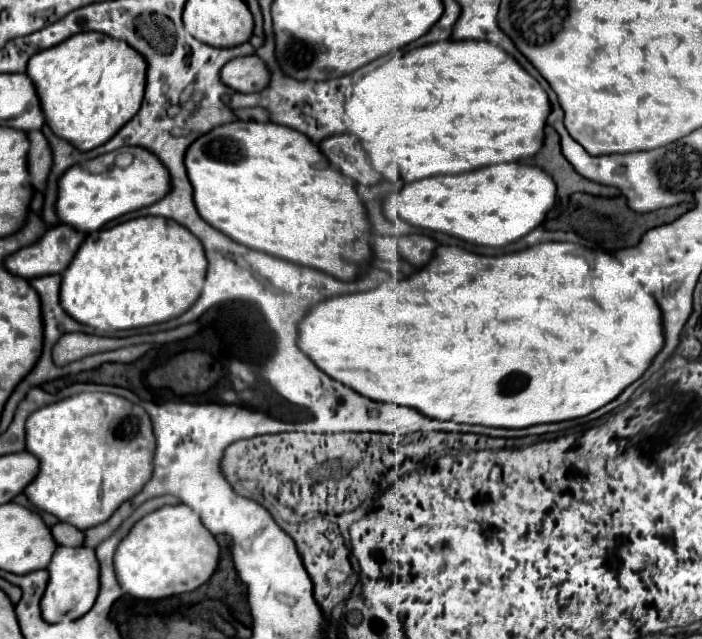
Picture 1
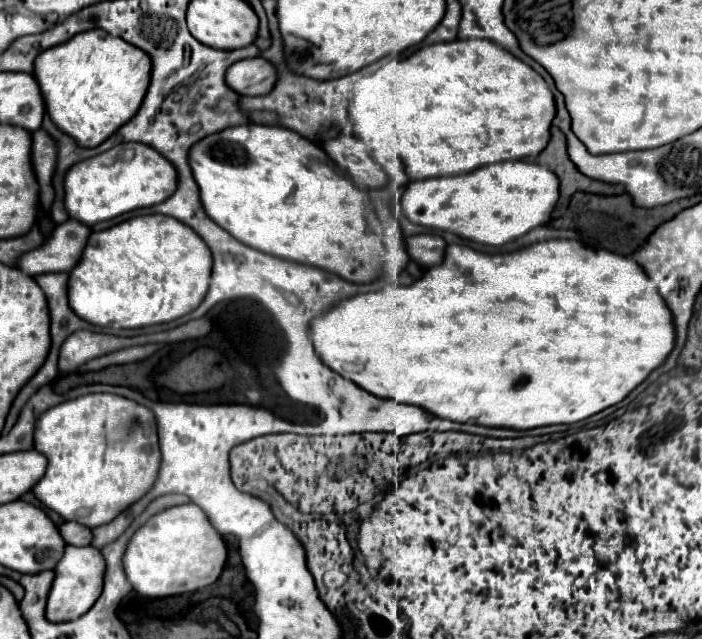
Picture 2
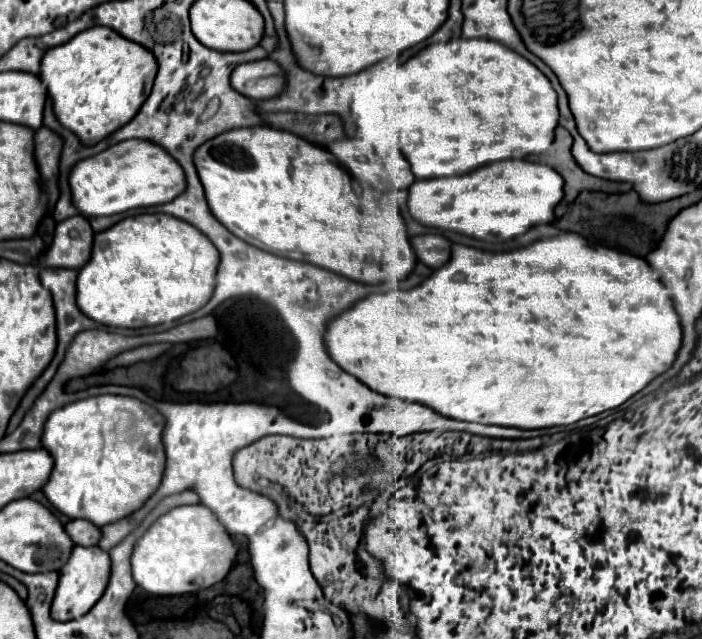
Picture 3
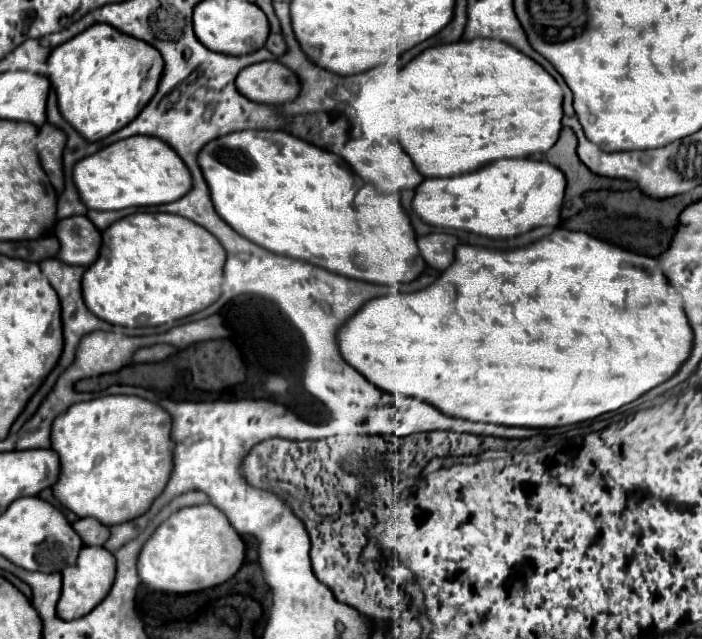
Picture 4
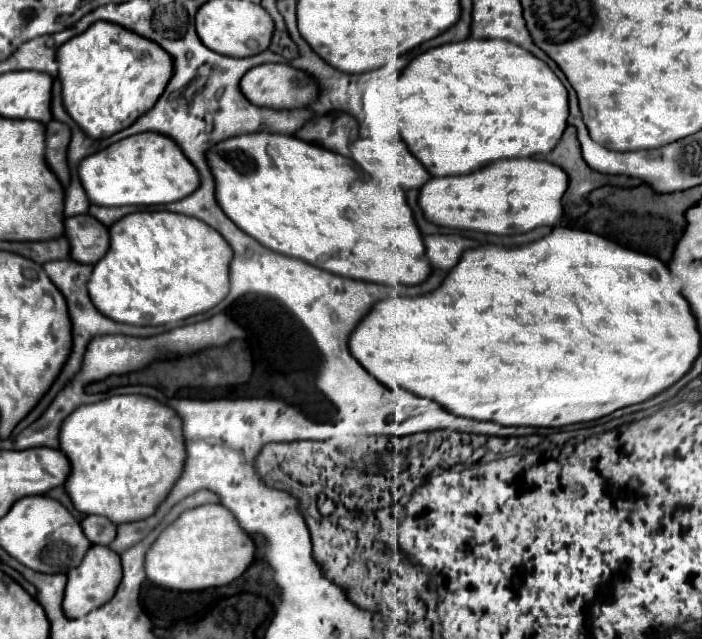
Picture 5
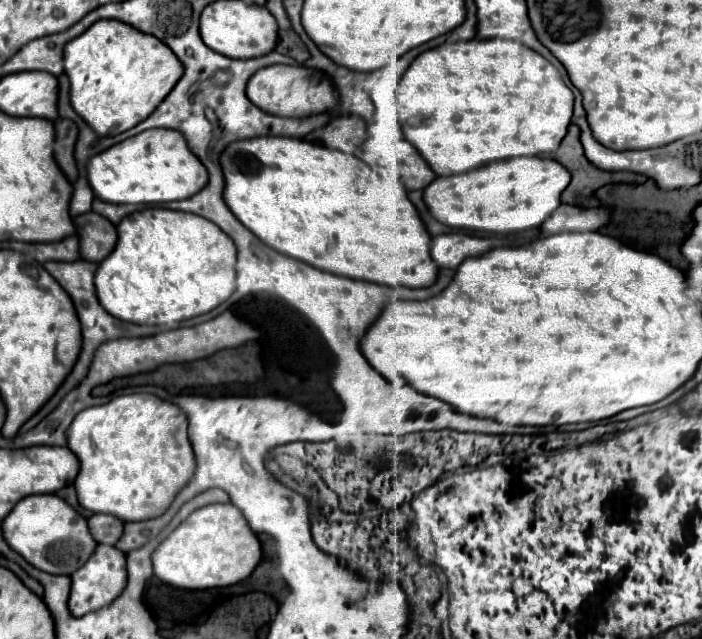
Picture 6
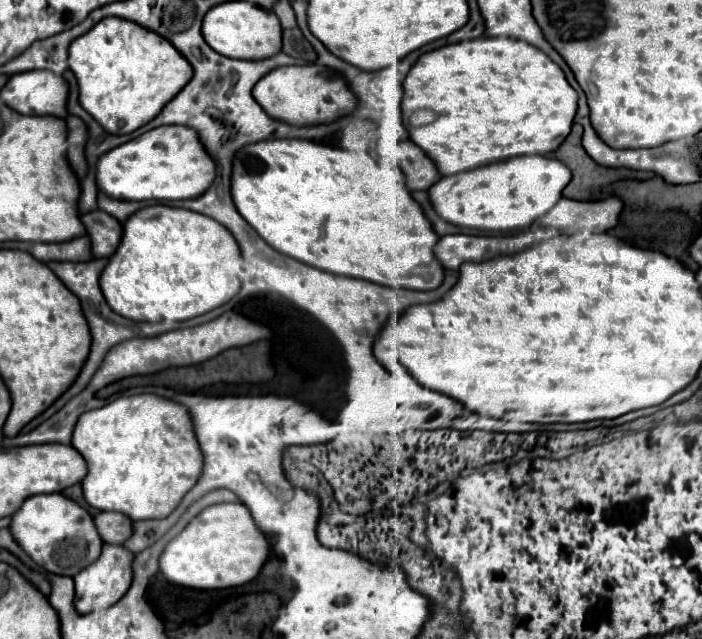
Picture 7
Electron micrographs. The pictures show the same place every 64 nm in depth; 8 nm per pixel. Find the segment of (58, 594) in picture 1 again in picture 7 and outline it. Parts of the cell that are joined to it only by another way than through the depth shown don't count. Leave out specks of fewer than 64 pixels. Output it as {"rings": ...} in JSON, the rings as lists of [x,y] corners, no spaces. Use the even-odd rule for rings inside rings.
{"rings":[[[104,544],[100,558],[96,562],[88,564],[84,570],[80,570],[74,576],[74,584],[76,584],[74,608],[76,608],[78,614],[88,614],[92,610],[112,606],[124,596],[124,592],[130,588],[130,582],[132,582],[132,556],[134,554],[130,554],[122,546]]]}

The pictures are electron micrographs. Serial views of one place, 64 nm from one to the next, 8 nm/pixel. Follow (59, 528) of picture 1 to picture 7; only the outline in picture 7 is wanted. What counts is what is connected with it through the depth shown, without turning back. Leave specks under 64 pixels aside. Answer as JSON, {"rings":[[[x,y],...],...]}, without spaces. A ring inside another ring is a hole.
{"rings":[[[100,512],[94,516],[94,524],[106,544],[122,544],[132,534],[132,522],[118,512]]]}

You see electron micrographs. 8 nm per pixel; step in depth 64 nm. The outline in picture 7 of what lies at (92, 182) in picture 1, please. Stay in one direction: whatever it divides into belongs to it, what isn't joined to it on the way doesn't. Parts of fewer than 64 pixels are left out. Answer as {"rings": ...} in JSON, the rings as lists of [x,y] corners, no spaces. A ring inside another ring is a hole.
{"rings":[[[160,126],[112,148],[96,162],[96,186],[114,200],[188,200],[200,196],[212,184],[212,158],[200,148],[196,132],[184,126]]]}

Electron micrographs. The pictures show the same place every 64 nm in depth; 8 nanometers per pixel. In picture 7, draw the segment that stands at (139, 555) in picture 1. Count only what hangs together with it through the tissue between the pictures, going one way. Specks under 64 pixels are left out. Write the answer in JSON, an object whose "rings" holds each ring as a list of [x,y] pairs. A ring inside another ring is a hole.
{"rings":[[[240,502],[204,508],[188,526],[174,536],[160,554],[160,572],[172,584],[196,590],[220,590],[250,582],[268,556],[264,534],[252,524],[252,516]]]}

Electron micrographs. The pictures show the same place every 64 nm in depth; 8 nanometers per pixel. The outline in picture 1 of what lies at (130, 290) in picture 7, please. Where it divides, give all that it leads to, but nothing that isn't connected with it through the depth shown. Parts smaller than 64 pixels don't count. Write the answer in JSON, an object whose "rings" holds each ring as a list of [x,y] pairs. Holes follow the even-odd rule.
{"rings":[[[140,216],[86,236],[68,268],[60,274],[62,276],[60,306],[76,322],[96,330],[128,330],[150,326],[172,320],[186,312],[200,296],[200,288],[204,286],[204,274],[206,274],[204,248],[200,240],[192,236],[192,232],[188,232],[174,220]]]}

